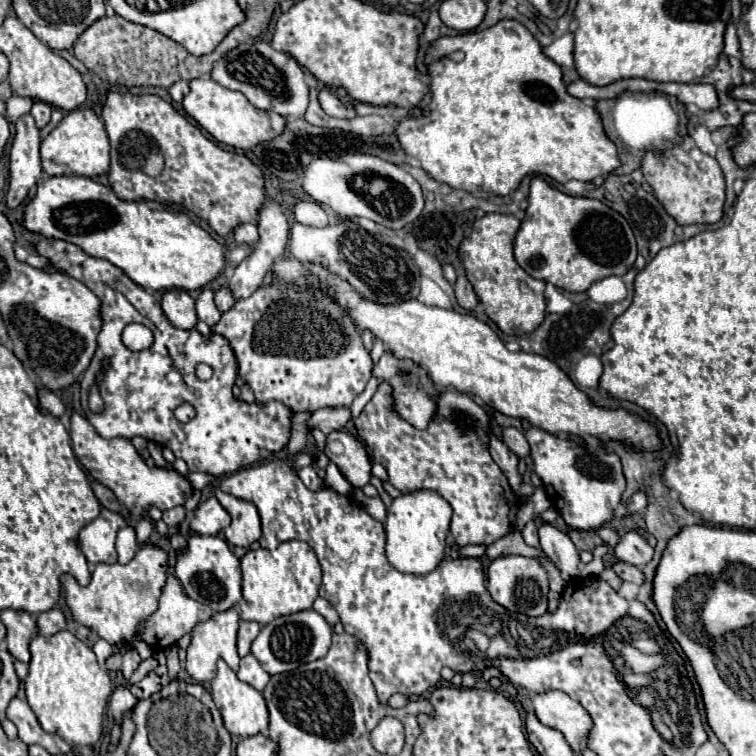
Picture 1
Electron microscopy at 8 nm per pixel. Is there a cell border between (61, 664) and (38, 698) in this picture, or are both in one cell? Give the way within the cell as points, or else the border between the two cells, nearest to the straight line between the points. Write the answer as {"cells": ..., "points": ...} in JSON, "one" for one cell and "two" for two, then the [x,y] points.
{"cells":"one","points":[[57,692],[44,699]]}

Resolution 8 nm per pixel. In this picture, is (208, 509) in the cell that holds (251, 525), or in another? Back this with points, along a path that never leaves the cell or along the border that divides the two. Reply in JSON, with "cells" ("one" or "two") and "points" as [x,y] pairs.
{"cells":"two","points":[[213,497],[217,498],[219,504],[221,504],[221,506],[223,506],[223,508],[227,510],[229,516],[231,517],[231,525],[222,534]]}

